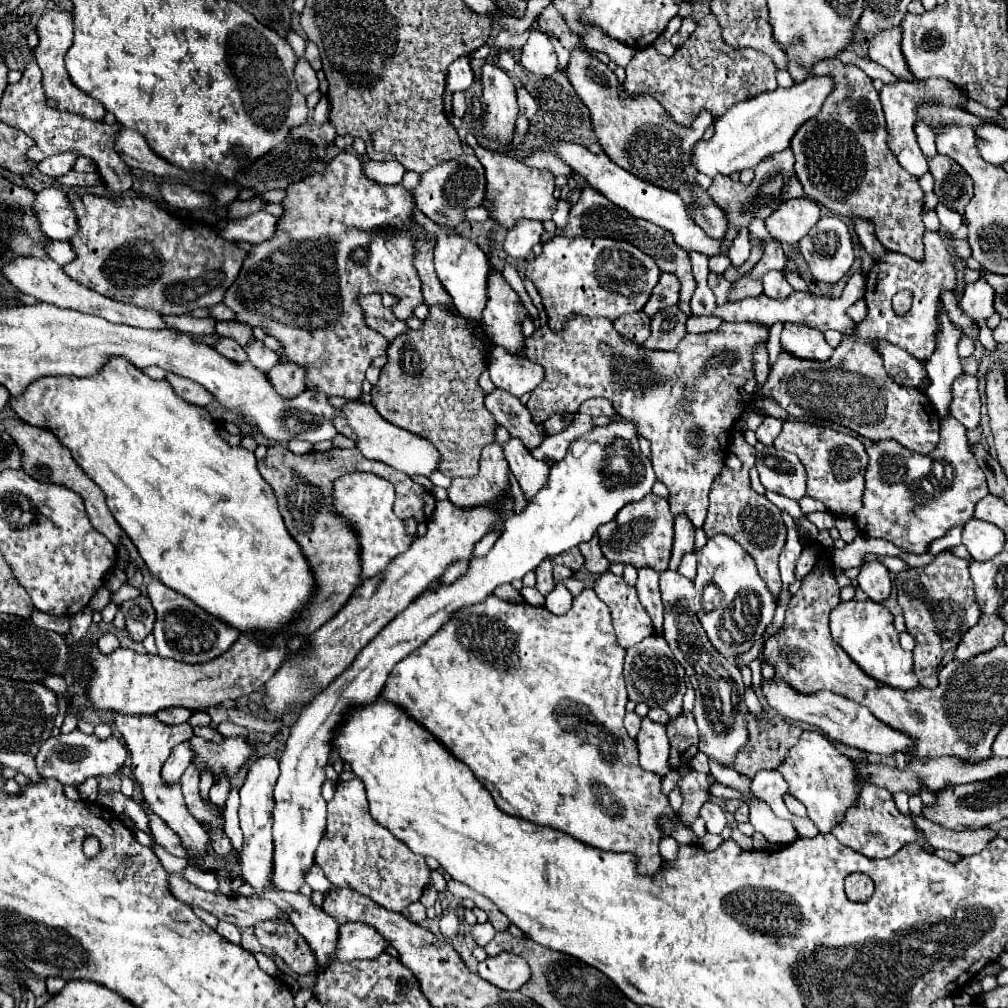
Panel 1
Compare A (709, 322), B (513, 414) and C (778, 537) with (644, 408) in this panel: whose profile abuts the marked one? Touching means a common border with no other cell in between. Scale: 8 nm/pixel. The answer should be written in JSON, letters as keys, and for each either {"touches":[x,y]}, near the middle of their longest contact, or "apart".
{"A":{"touches":[707,331]},"B":{"touches":[532,416]},"C":{"touches":[707,496]}}

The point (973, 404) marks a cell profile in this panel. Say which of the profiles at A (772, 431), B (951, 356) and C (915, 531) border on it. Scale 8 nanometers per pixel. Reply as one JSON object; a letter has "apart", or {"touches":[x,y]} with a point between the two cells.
{"A":"apart","B":{"touches":[951,393]},"C":{"touches":[958,421]}}

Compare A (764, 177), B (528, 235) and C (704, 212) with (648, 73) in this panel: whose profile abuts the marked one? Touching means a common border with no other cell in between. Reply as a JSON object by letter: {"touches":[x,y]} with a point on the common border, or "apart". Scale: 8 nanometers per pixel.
{"A":"apart","B":"apart","C":{"touches":[664,108]}}

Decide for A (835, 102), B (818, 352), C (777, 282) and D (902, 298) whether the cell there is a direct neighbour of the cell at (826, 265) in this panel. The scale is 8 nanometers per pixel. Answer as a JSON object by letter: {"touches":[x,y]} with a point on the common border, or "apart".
{"A":{"touches":[839,216]},"B":"apart","C":"apart","D":"apart"}

